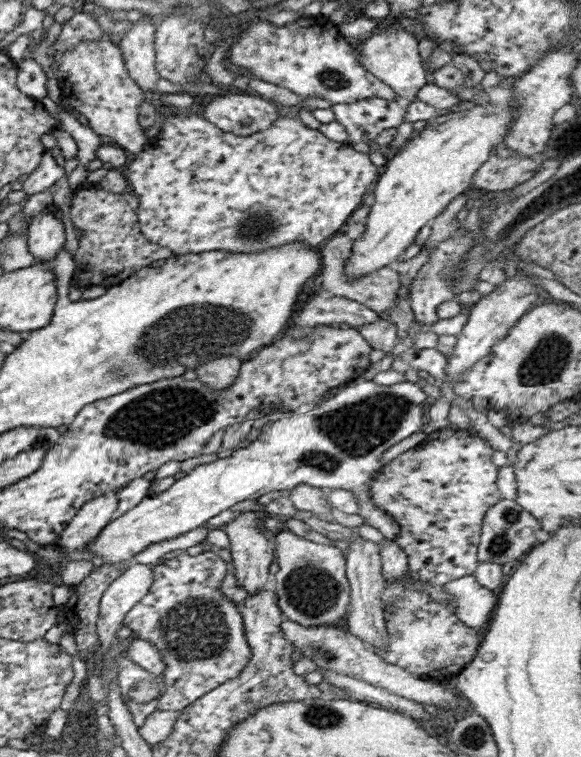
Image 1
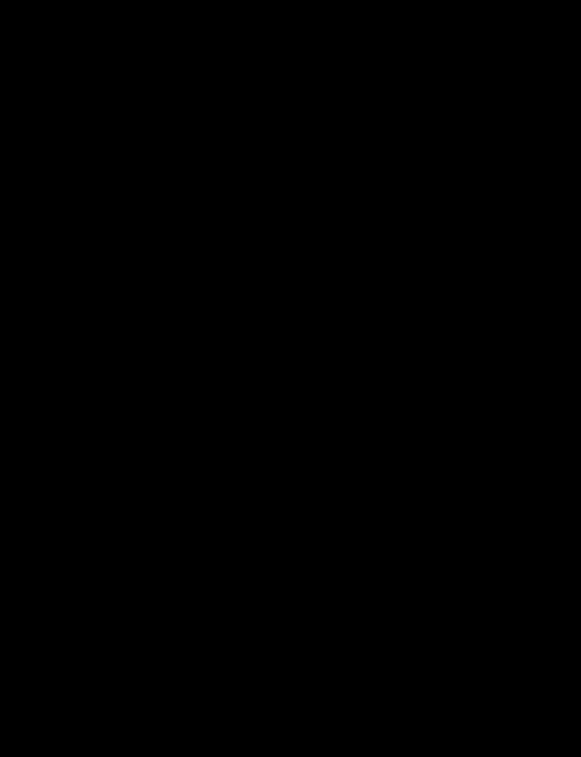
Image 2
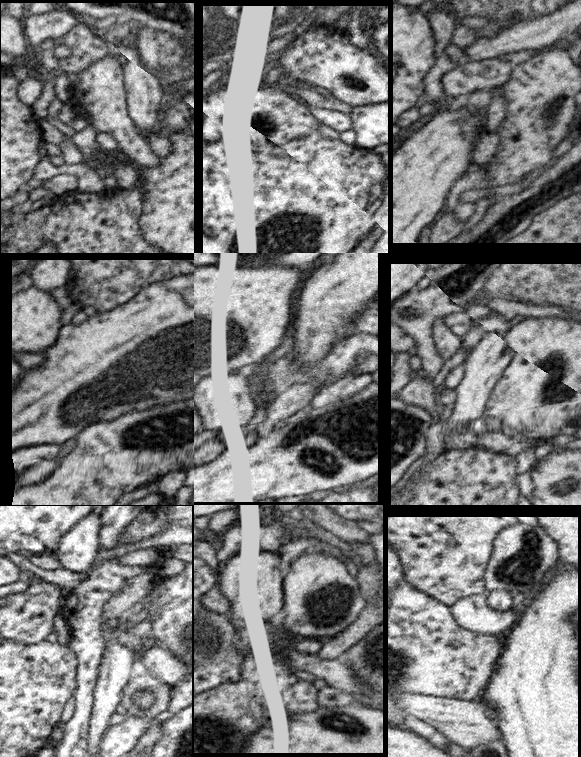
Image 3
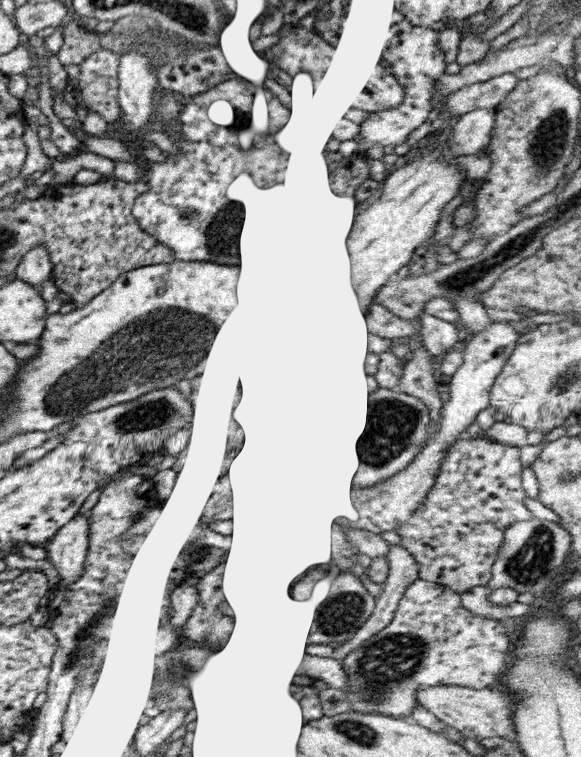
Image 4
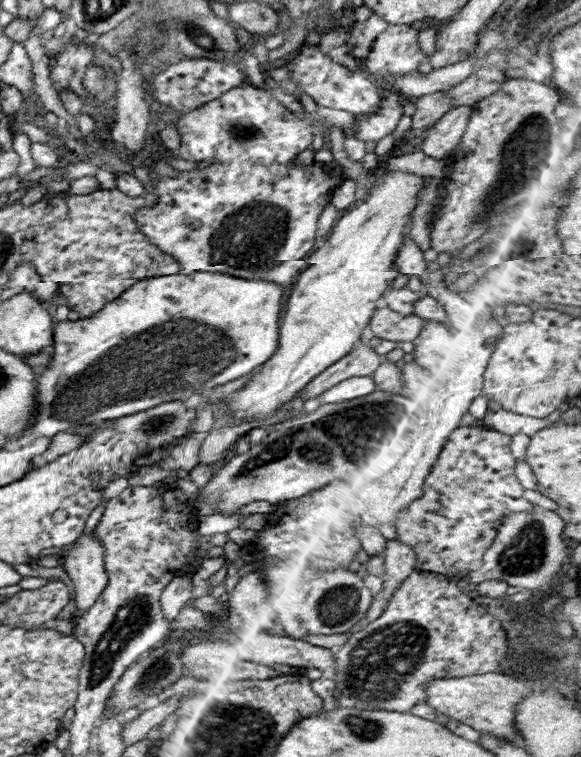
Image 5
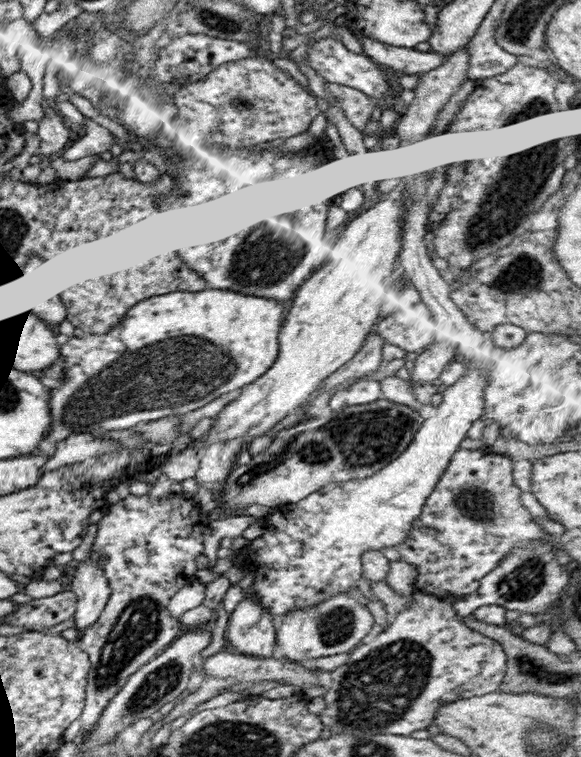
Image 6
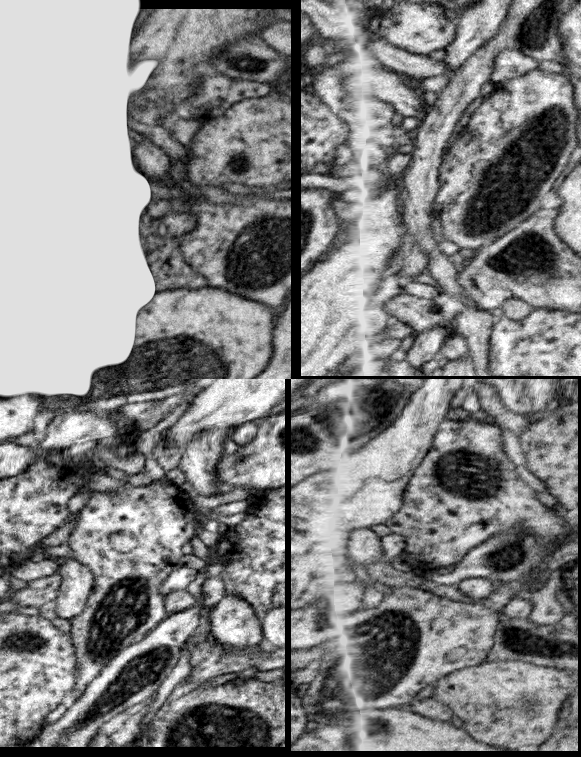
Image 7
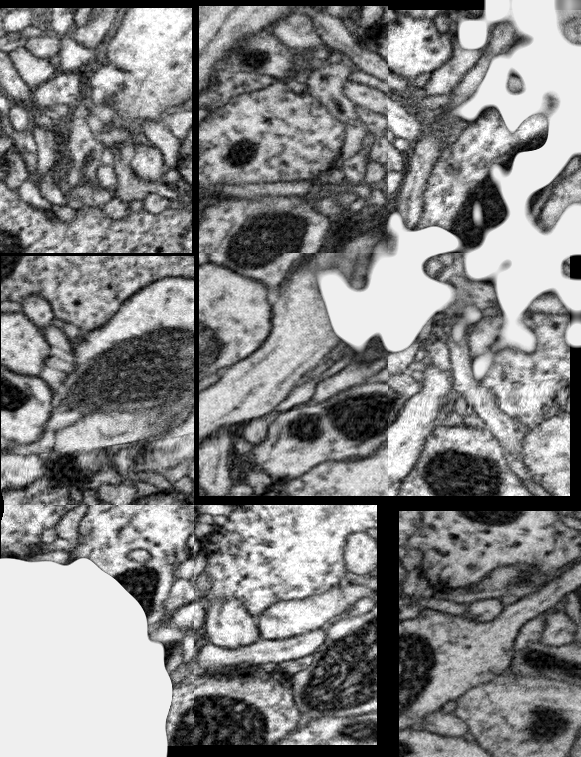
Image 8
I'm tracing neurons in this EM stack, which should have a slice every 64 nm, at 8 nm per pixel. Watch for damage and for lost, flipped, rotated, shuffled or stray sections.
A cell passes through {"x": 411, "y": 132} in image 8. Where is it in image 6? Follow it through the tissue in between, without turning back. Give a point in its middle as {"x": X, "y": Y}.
{"x": 328, "y": 59}

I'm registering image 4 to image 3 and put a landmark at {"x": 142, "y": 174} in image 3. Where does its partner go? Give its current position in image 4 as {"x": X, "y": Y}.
{"x": 134, "y": 163}

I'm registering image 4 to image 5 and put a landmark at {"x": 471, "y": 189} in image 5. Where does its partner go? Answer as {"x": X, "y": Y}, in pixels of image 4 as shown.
{"x": 496, "y": 188}

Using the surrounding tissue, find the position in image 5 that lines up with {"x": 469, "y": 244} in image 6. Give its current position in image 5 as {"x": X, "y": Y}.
{"x": 458, "y": 238}

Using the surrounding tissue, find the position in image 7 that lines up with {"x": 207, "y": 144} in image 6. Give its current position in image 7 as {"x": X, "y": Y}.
{"x": 226, "y": 177}

